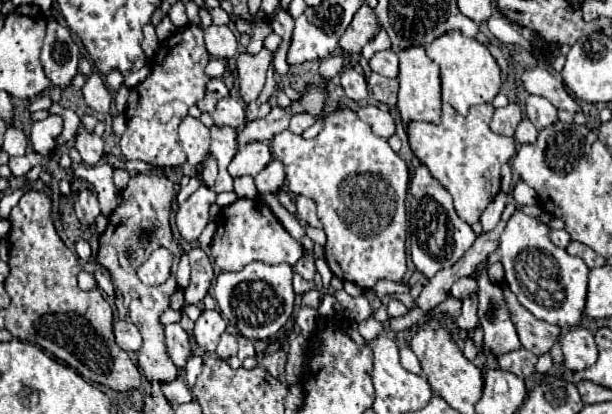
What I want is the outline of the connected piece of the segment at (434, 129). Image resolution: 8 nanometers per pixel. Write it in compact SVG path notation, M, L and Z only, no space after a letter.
M443 104L441 124L409 122L407 136L415 156L429 168L431 176L453 196L453 204L461 220L467 224L479 222L481 212L499 192L499 170L515 154L515 140L497 136L489 130L493 116L491 104L479 104L469 110L467 116L457 114L449 104Z

